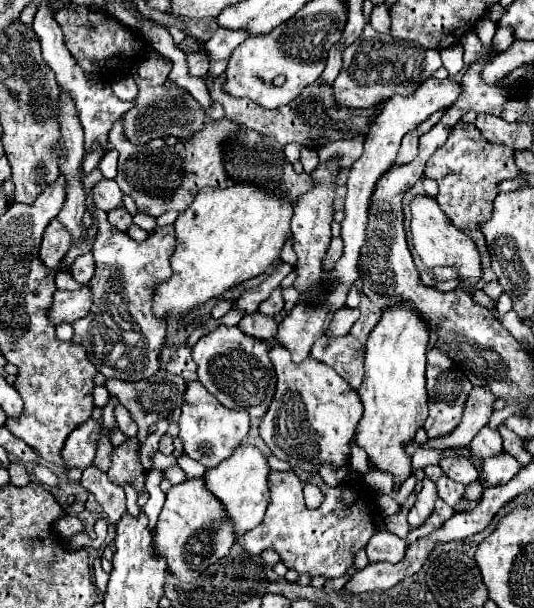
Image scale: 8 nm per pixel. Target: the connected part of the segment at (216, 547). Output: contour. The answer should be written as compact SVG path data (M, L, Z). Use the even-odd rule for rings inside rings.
M200 476L184 480L166 492L166 502L154 528L154 548L166 558L170 572L174 572L180 580L190 582L230 552L236 540L232 530L234 524L228 512L224 512L224 504L206 488L204 476Z

